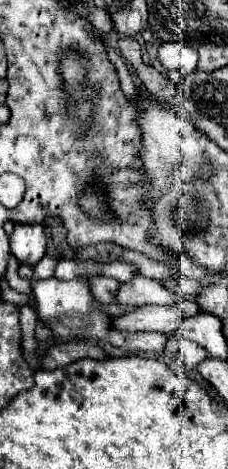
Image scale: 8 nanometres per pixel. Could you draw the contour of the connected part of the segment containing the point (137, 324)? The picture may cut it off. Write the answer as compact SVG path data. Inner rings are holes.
M178 299L178 303L170 307L162 305L144 305L132 313L126 313L122 317L112 317L110 325L116 331L158 331L158 333L174 333L180 323L198 313L198 305L188 299Z

